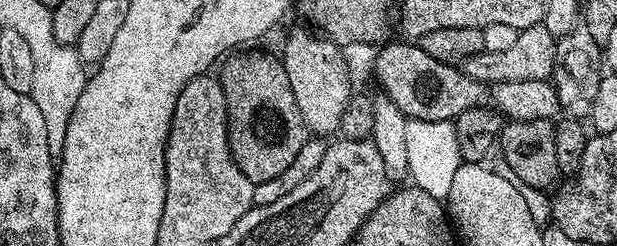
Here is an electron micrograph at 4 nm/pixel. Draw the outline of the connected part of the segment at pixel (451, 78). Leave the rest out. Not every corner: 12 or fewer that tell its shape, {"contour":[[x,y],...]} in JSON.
{"contour":[[385,43],[383,93],[418,122],[453,121],[481,85],[417,43]]}

